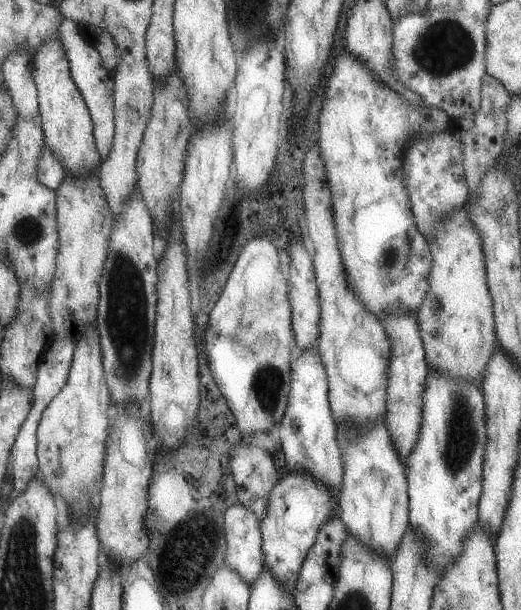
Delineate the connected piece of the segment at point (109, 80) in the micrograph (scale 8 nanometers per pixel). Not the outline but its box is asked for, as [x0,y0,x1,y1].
[62,20,114,161]

